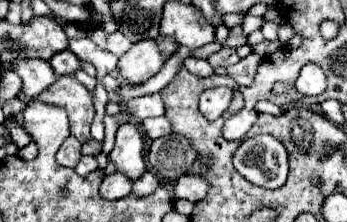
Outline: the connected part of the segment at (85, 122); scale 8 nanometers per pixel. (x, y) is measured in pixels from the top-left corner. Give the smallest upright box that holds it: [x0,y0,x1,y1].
[37,77,95,143]

